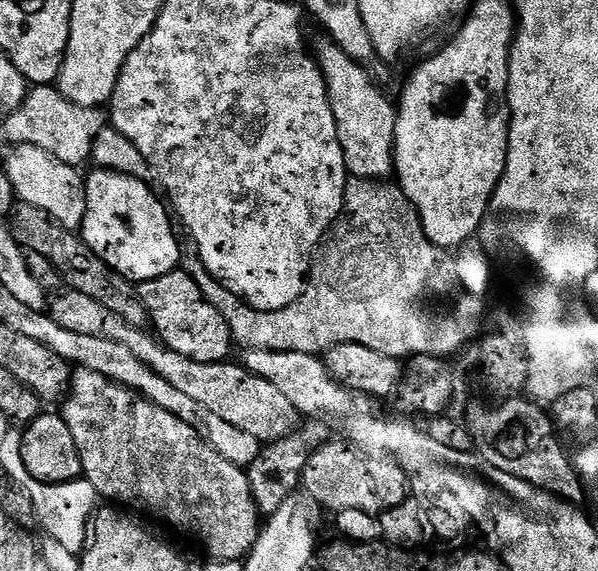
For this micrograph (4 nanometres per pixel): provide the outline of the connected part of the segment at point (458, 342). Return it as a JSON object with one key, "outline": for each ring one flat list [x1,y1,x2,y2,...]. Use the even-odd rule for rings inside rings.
{"outline":[[353,178,346,183,341,215,329,229,312,261,305,281,305,293,283,310,260,312,252,308,205,271,196,251,186,251,180,267,203,290,219,314,223,314,233,332,234,341,238,345,241,343,245,350,258,348,317,356,340,344,358,344,367,346,367,350,379,350,379,354,398,358,417,355,449,358,452,352,453,355,460,353,466,344,478,339,487,313,486,301,461,285,459,270,455,270,454,253,427,238,415,206,403,189,388,179]]}

